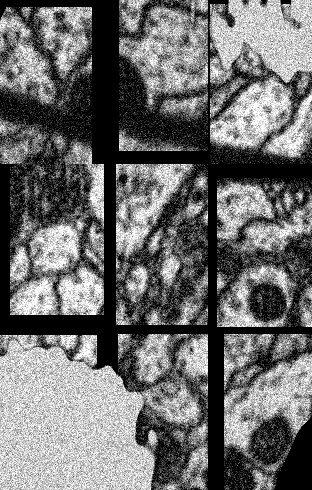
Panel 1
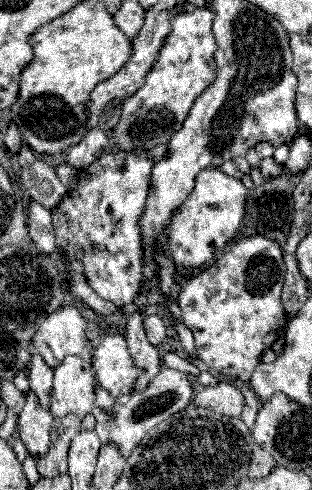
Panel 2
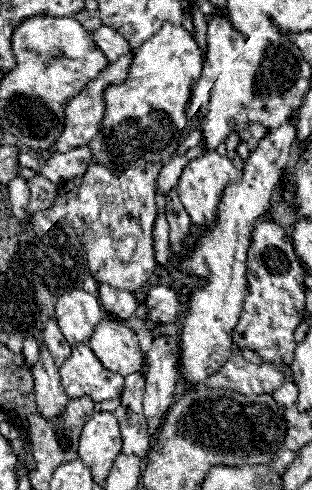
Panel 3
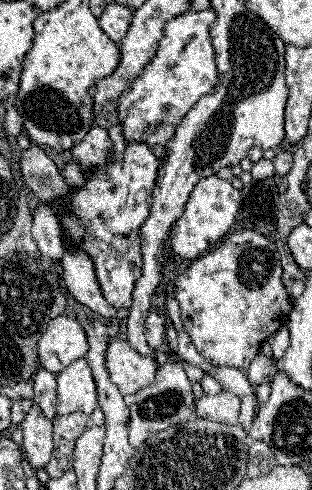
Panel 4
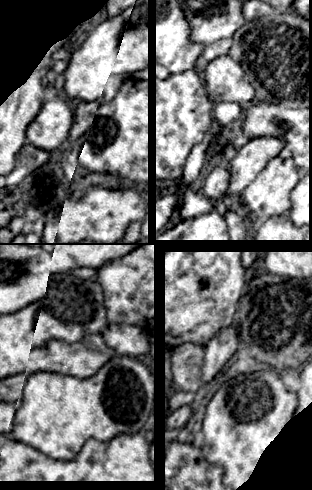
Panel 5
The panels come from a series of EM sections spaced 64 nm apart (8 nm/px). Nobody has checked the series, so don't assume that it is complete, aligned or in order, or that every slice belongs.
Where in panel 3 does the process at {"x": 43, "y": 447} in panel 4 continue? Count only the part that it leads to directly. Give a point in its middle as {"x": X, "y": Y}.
{"x": 52, "y": 399}

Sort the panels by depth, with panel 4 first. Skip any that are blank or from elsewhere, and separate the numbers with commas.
4, 2, 5, 1, 3

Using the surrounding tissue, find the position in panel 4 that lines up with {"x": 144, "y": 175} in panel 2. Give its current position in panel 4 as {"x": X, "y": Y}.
{"x": 152, "y": 179}

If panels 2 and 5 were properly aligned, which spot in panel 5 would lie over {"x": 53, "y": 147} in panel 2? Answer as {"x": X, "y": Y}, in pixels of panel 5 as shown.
{"x": 143, "y": 370}

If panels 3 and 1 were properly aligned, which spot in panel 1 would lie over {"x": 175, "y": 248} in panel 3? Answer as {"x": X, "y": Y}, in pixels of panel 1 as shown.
{"x": 177, "y": 227}

